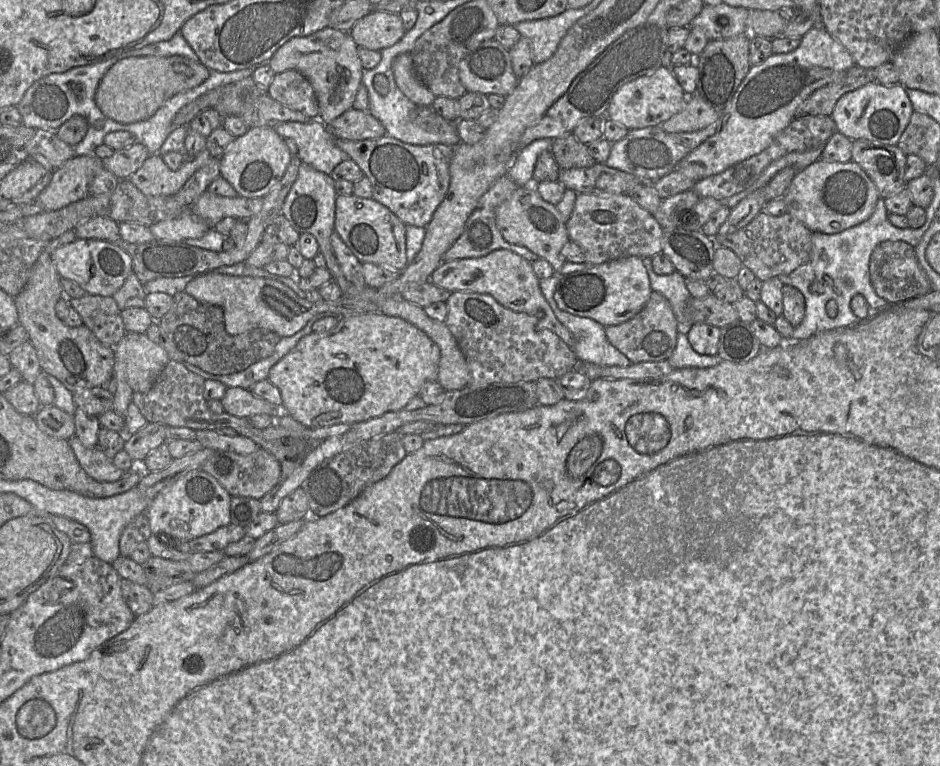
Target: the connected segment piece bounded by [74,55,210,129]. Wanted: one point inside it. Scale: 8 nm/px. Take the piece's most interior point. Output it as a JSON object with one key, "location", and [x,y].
{"location":[133,89]}

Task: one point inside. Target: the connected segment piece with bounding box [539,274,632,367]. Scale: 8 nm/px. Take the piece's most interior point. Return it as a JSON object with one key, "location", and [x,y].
{"location":[591,346]}

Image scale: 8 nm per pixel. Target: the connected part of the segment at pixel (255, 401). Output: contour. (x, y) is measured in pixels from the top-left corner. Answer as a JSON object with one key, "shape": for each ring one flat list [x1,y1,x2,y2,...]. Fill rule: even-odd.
{"shape":[[227,387,220,401,226,413,237,417,249,418,257,414,275,417,283,412,267,400,255,396,249,389,241,387]]}

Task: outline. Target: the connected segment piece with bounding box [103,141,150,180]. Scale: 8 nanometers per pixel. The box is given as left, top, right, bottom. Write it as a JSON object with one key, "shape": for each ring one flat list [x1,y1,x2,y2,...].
{"shape":[[136,141,128,147,115,151,110,157,103,160,103,165,120,180,128,179,140,168,149,155,147,147]]}

